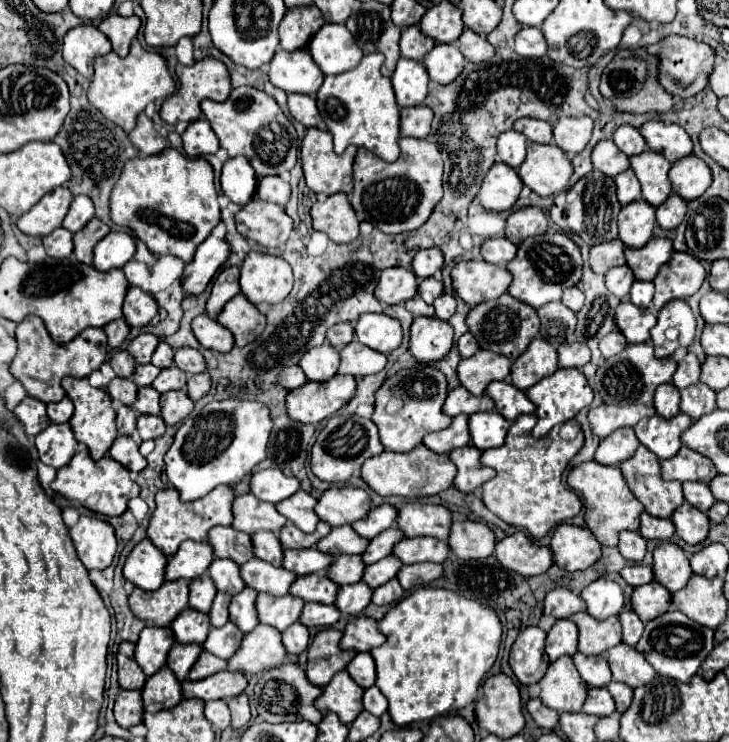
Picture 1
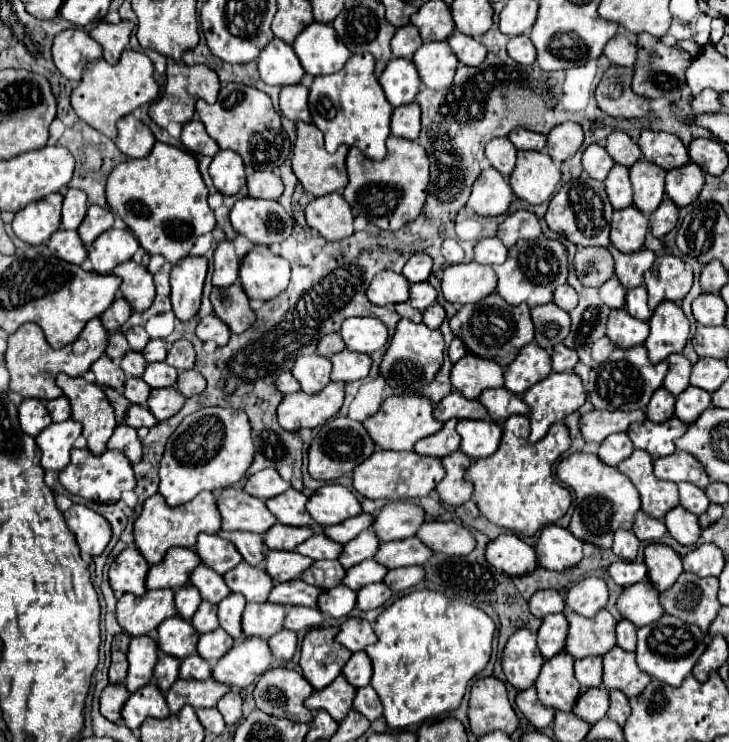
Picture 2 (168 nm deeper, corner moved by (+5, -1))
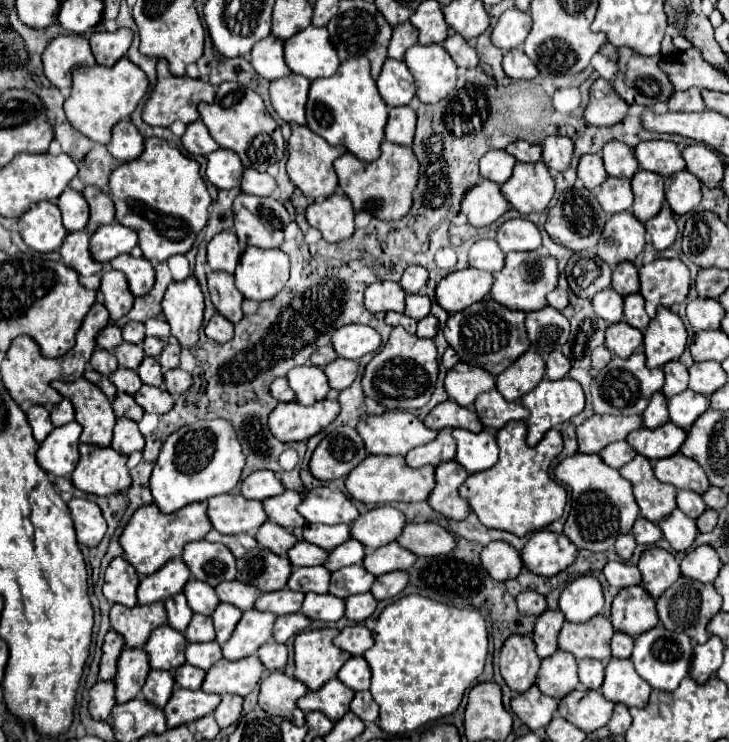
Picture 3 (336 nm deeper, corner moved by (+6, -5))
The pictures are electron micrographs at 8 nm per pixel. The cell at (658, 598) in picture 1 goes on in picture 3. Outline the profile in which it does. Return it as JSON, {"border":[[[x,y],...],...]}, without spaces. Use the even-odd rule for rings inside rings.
{"border":[[[629,586],[619,590],[611,606],[611,622],[615,632],[639,636],[659,624],[655,600],[643,586]]]}

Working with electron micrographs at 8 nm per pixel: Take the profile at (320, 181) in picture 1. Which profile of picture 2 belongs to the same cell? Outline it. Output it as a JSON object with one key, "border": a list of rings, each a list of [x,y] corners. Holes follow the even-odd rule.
{"border":[[[296,124],[298,126],[298,138],[294,144],[294,156],[292,156],[292,170],[300,184],[304,186],[306,194],[310,196],[326,196],[330,192],[342,192],[348,184],[346,174],[346,154],[348,146],[338,148],[338,152],[328,154],[324,148],[324,136],[314,124]]]}

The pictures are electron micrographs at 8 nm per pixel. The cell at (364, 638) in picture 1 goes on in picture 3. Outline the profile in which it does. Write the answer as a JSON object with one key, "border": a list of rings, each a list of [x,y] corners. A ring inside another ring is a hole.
{"border":[[[353,624],[353,626],[343,628],[341,634],[333,642],[337,644],[337,648],[349,652],[351,656],[361,656],[373,646],[373,636],[365,626]]]}

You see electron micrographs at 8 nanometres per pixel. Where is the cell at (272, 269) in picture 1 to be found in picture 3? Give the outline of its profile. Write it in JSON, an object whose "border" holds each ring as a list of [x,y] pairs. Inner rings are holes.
{"border":[[[249,246],[237,264],[235,270],[235,286],[237,290],[251,300],[271,300],[281,288],[283,284],[289,280],[289,256],[285,252],[281,252],[279,248],[273,250],[265,250],[265,248],[253,248]]]}

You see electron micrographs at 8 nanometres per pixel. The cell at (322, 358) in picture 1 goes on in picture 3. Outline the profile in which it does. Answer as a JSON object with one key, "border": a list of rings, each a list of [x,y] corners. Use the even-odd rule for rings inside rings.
{"border":[[[311,364],[297,366],[297,368],[289,370],[287,380],[297,396],[297,402],[303,406],[311,406],[311,404],[323,400],[329,392],[327,376],[319,366],[311,366]]]}

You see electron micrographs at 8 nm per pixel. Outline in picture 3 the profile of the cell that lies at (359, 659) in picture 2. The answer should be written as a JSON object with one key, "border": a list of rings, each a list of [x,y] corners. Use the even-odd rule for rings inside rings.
{"border":[[[351,656],[343,668],[339,670],[337,678],[349,686],[351,690],[369,690],[369,682],[371,682],[371,670],[369,664],[363,656]]]}

